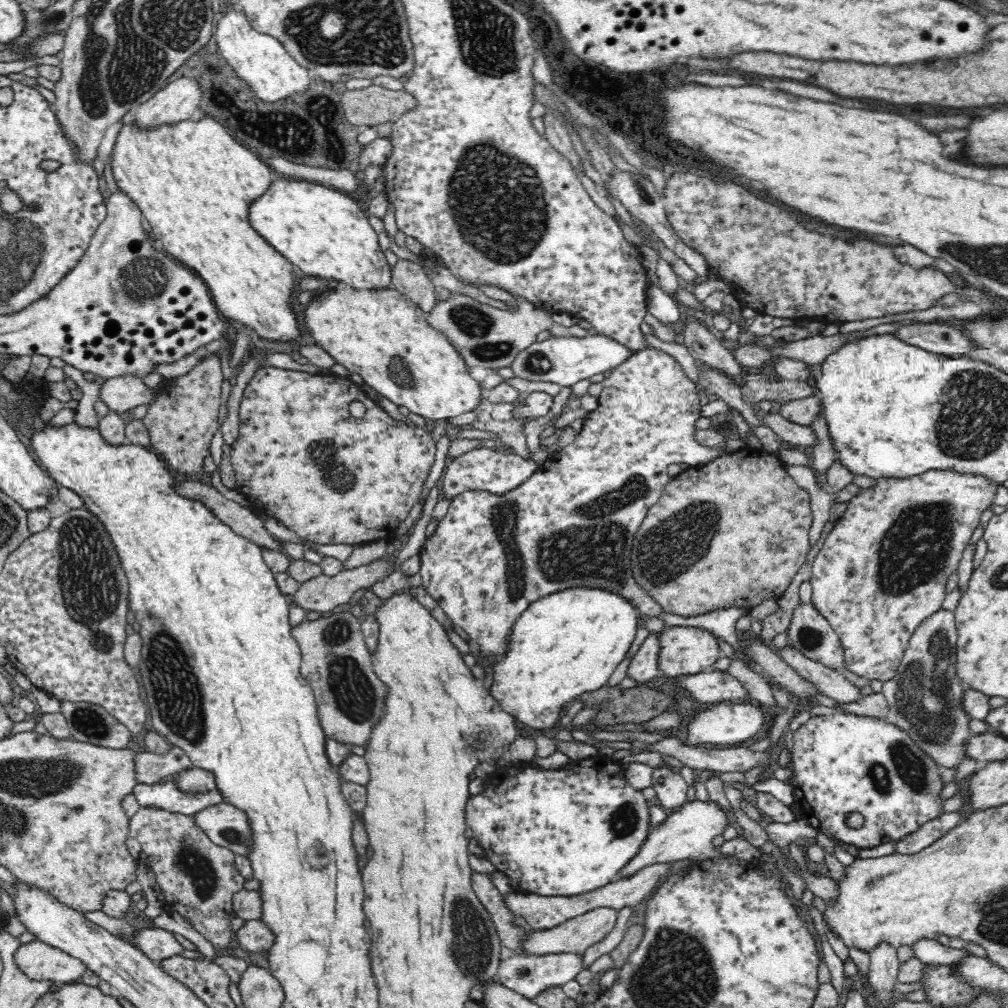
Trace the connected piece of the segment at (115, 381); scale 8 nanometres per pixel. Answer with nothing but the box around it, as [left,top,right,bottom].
[98,374,154,412]

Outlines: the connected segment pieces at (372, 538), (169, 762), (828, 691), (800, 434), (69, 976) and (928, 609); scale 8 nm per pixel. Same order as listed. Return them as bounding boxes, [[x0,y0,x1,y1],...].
[[230,368,437,546],[135,746,193,784],[781,645,864,704],[762,413,820,450],[14,940,87,985],[810,470,999,683]]

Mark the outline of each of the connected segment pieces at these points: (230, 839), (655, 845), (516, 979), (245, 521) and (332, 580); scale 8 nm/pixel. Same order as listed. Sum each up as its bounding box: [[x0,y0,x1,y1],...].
[[190,802,252,854],[615,800,728,880],[498,952,584,1000],[175,481,282,552],[293,555,402,615]]

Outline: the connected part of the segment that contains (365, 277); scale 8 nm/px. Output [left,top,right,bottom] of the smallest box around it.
[250,176,392,289]

